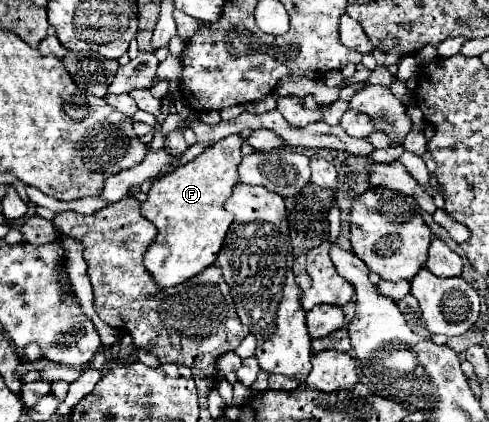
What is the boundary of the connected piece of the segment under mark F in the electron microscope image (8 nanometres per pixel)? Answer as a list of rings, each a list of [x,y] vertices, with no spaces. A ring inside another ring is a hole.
[[[230,135],[150,187],[148,199],[142,203],[142,215],[156,225],[158,235],[144,255],[144,267],[148,267],[160,287],[180,285],[216,261],[234,219],[226,215],[224,203],[238,183],[242,143],[240,135]]]

